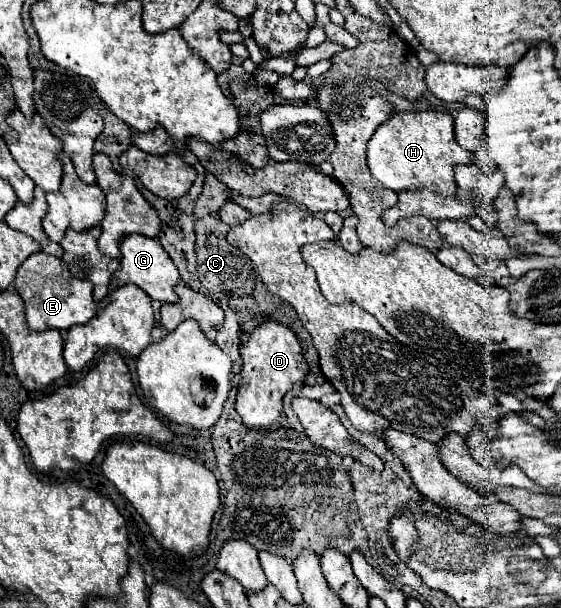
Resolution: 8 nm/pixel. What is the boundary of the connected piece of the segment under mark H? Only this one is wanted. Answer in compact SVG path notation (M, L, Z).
M418 111L416 115L392 115L368 141L366 161L370 173L392 191L430 189L438 195L456 195L454 167L470 165L474 155L454 139L454 119L448 111Z

